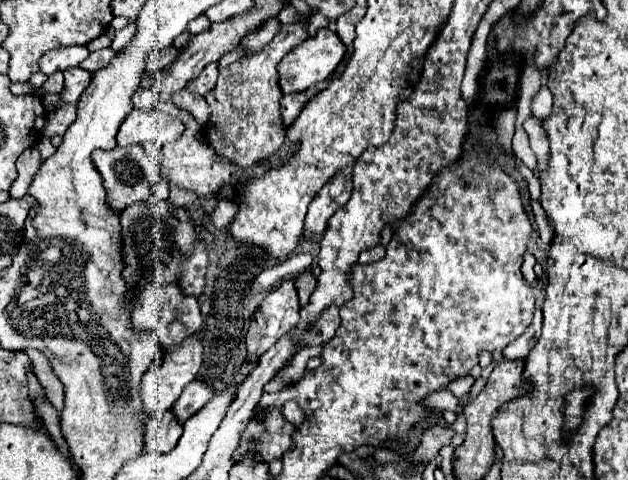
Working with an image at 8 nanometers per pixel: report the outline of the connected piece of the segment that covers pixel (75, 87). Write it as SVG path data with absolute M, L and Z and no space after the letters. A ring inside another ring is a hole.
M68 68L64 70L64 90L62 90L62 102L78 102L82 92L88 88L92 80L92 72L84 68Z

